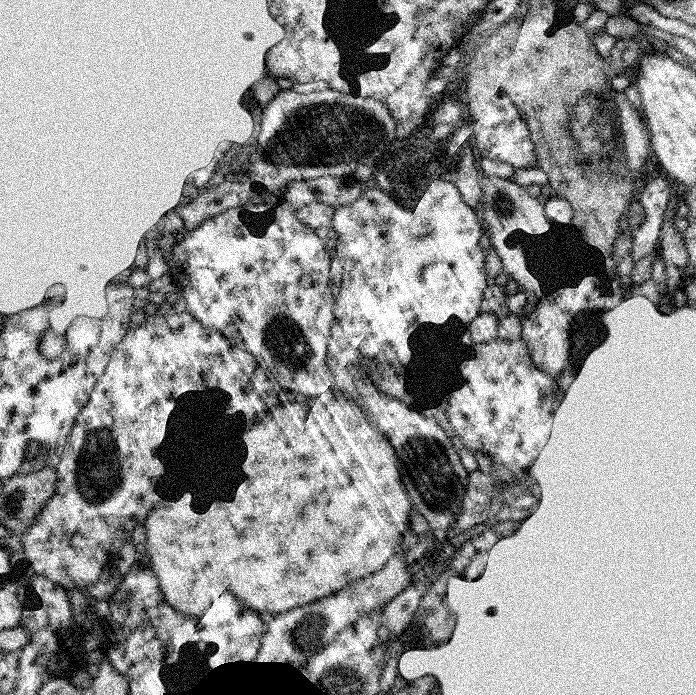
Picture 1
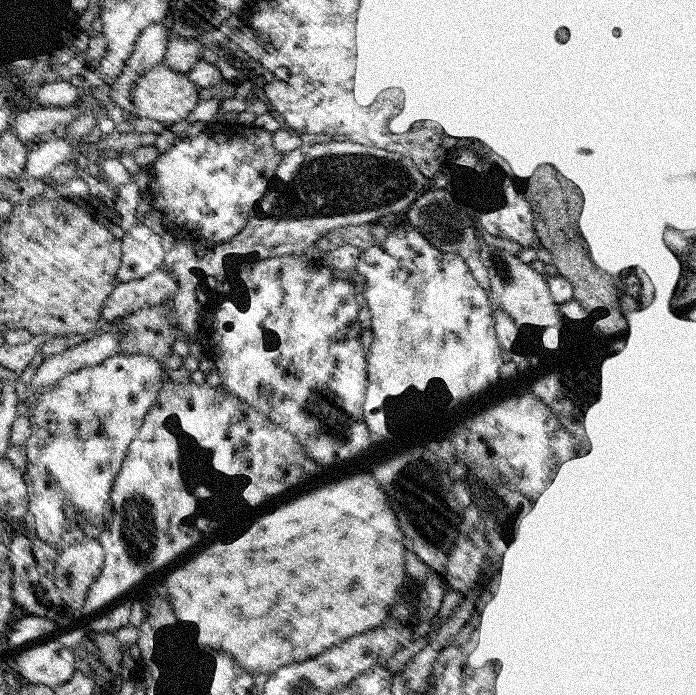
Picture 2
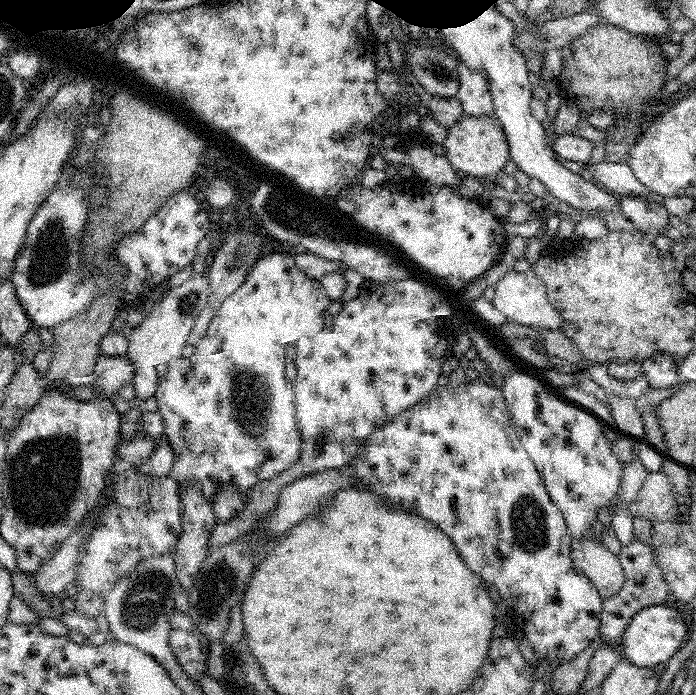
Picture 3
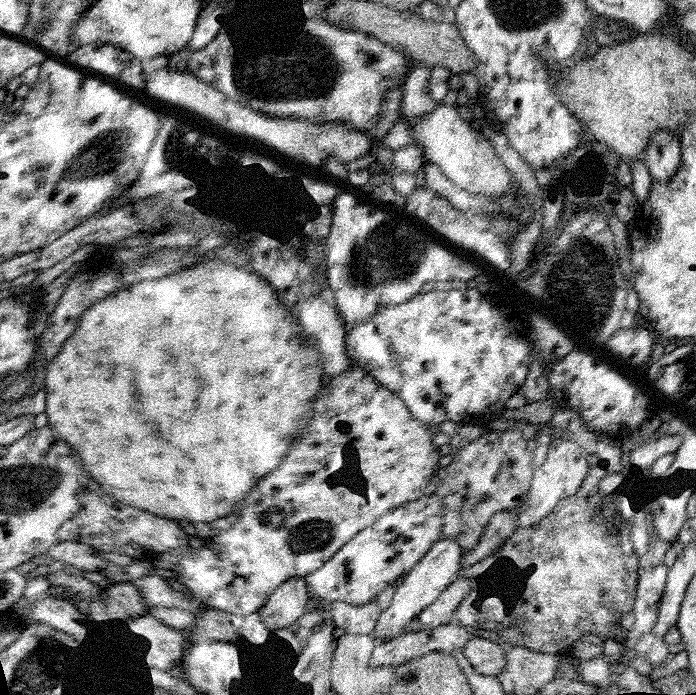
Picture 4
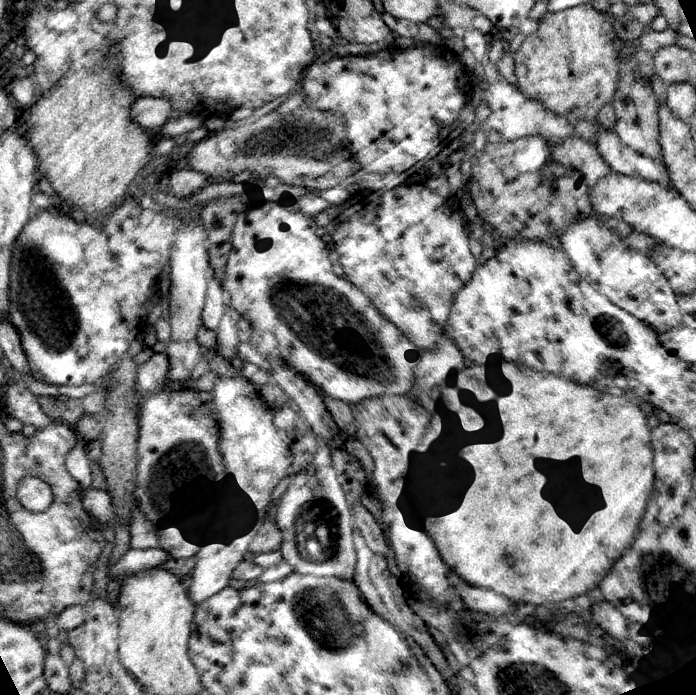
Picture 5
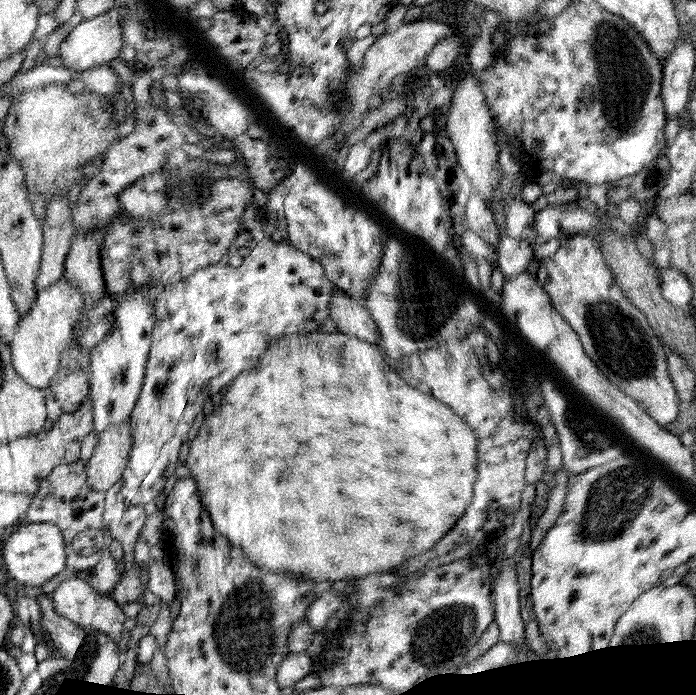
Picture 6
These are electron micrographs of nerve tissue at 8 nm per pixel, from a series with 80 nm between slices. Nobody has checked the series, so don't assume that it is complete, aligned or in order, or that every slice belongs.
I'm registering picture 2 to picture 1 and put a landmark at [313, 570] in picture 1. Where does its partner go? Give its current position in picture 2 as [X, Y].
[305, 627]

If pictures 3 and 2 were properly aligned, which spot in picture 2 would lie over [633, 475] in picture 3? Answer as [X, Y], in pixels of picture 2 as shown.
[21, 454]

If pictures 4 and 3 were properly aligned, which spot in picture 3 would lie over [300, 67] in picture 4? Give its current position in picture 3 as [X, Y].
[50, 465]

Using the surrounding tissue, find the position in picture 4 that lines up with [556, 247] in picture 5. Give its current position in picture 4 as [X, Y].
[415, 503]

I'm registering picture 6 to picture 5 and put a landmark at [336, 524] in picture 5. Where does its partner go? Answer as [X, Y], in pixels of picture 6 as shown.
[570, 426]

